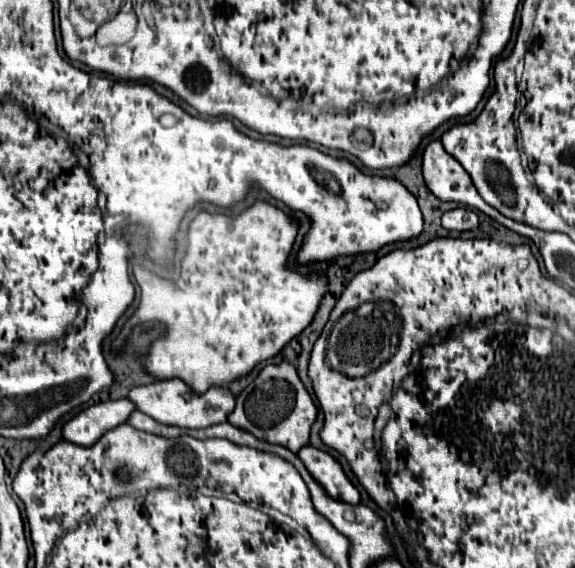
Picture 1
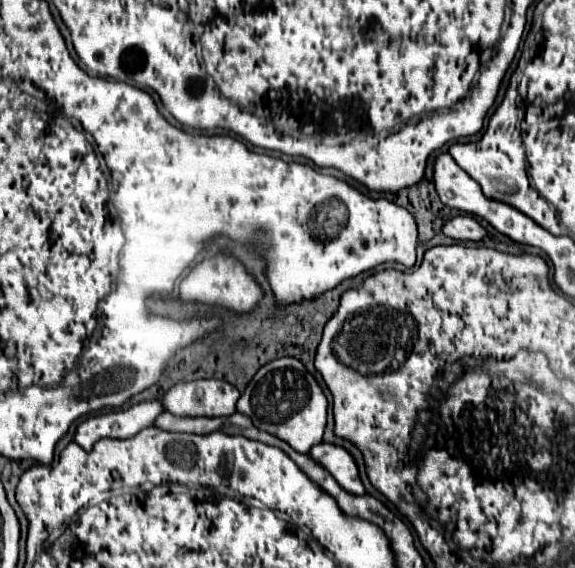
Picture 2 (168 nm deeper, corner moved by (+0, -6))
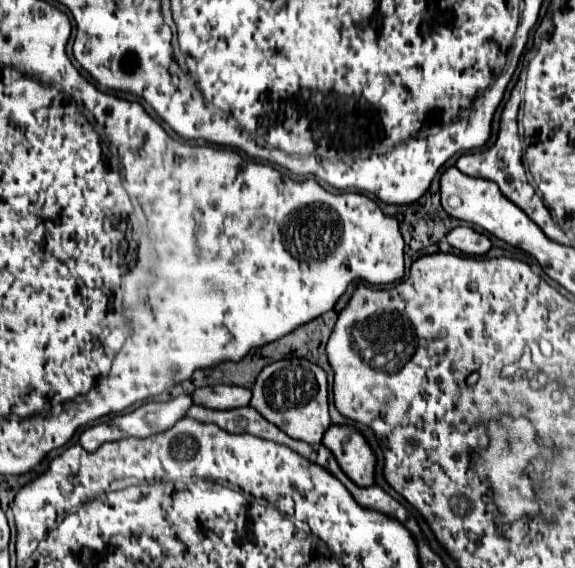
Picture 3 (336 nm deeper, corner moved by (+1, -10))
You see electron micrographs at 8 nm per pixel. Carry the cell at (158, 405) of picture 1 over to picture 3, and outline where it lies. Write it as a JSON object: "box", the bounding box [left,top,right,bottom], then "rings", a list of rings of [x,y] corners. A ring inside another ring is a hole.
{"box":[191,385,251,411],"rings":[[[215,385],[215,387],[201,387],[191,393],[193,405],[213,409],[213,411],[225,411],[225,409],[237,409],[245,407],[251,399],[251,391],[235,385]]]}

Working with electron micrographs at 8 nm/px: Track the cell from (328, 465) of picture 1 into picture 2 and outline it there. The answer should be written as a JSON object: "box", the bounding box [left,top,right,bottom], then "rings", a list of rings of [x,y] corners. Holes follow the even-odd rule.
{"box":[310,443,366,495],"rings":[[[318,443],[310,449],[310,455],[322,467],[326,467],[346,491],[350,491],[354,495],[366,493],[362,479],[360,479],[360,473],[358,473],[358,465],[344,447],[332,445],[332,443]]]}

